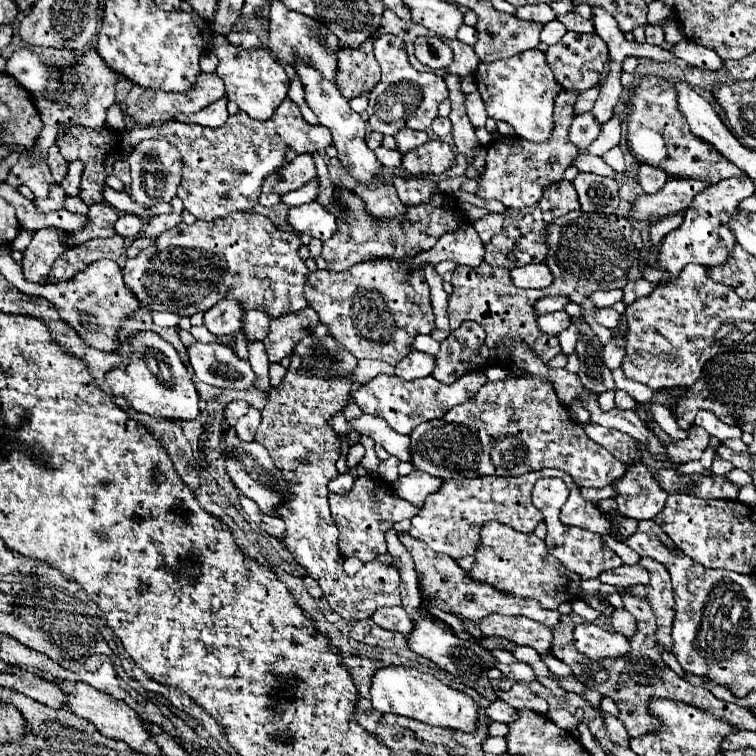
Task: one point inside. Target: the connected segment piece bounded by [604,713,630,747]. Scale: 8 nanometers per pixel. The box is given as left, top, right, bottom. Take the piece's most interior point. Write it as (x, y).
(616, 732)

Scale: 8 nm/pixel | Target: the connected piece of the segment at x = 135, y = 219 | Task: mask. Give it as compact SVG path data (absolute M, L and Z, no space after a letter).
M122 215L116 225L114 225L116 233L122 237L136 237L142 231L142 221L138 215Z

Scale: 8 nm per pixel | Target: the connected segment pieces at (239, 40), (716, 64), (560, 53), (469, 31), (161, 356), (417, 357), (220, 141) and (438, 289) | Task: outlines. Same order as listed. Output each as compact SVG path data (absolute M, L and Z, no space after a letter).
M230 31L226 37L232 45L242 47L242 49L254 49L260 45L260 39L250 31Z
M682 39L676 45L672 45L670 53L674 57L690 63L690 65L696 65L696 67L708 67L708 69L720 69L722 67L722 59L714 51L702 47L694 41L688 41L688 39Z
M570 31L556 45L548 47L546 57L548 57L548 65L552 67L554 79L564 89L586 91L586 89L594 87L596 83L600 83L600 77L604 73L604 65L608 61L608 47L606 47L606 43L602 43L602 39L595 33L580 34Z
M462 25L460 29L458 29L458 41L462 41L462 43L466 43L466 45L472 45L474 41L478 41L478 33L474 33L474 29L472 27L468 27L468 25Z
M138 333L128 341L128 347L132 347L134 351L130 365L126 369L112 369L110 373L106 373L106 383L112 387L112 393L124 397L136 411L148 413L158 419L196 419L200 413L198 393L176 349L156 333Z
M410 351L410 355L406 355L406 359L402 359L396 367L396 375L406 379L406 381L414 381L420 377L428 377L430 371L434 369L434 357L420 353L420 351Z
M284 99L278 111L268 121L256 121L238 111L236 115L230 115L228 121L218 129L166 121L162 125L124 131L122 139L130 139L134 147L134 143L140 143L140 139L148 139L154 135L170 139L170 143L180 149L184 175L182 185L178 187L178 197L182 199L184 209L202 221L212 221L232 211L252 211L258 203L260 185L268 175L290 163L296 155L314 153L326 149L332 143L330 131L322 125L308 125L298 105L290 99Z
M426 269L426 281L430 285L430 299L432 299L432 309L436 315L436 327L448 331L448 295L442 289L442 279L438 275L430 275Z

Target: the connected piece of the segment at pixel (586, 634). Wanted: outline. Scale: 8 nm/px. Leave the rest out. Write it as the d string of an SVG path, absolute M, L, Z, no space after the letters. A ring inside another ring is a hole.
M582 623L574 629L574 645L588 659L624 657L630 653L630 639L604 631L594 623Z

